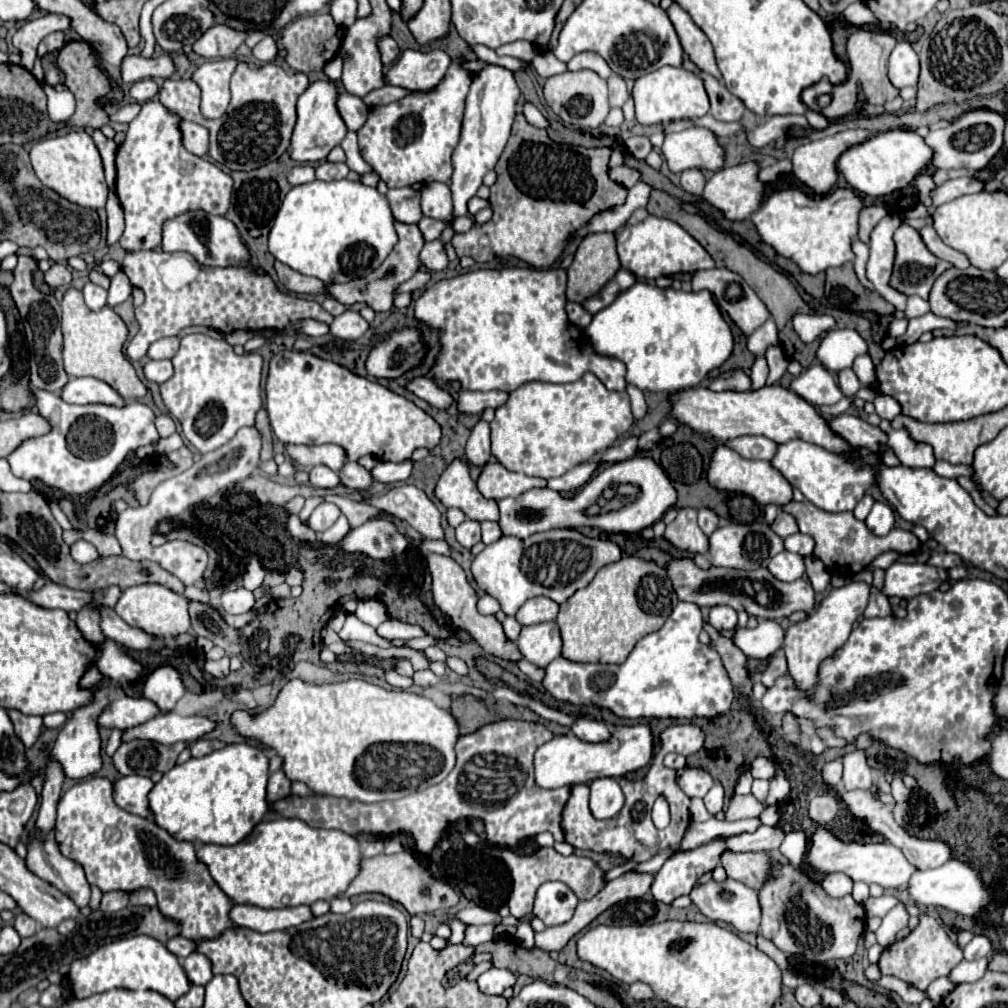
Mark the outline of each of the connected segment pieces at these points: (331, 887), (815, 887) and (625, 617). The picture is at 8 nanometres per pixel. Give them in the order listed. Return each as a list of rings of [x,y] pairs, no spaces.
[[[265,819],[237,845],[203,845],[197,851],[207,863],[211,877],[235,901],[263,909],[283,907],[283,895],[291,897],[291,907],[311,905],[317,899],[331,901],[343,895],[361,871],[359,841],[333,829],[313,829],[299,819]]]
[[[775,863],[773,879],[759,891],[759,901],[763,909],[759,935],[775,943],[783,953],[801,955],[809,963],[827,963],[829,959],[851,957],[865,931],[865,911],[851,895],[831,899],[819,883],[809,881],[795,865],[781,867]]]
[[[625,555],[617,563],[609,563],[599,569],[595,579],[587,587],[579,589],[561,605],[557,625],[563,637],[563,657],[577,663],[623,663],[639,639],[663,627],[675,605],[677,595],[673,591],[667,571],[655,561]]]

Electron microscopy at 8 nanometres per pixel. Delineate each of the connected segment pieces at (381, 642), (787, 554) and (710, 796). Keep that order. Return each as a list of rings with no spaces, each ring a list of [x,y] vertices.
[[[353,613],[347,615],[347,621],[345,621],[343,629],[339,631],[339,637],[341,637],[341,639],[359,639],[359,641],[367,641],[367,643],[373,643],[373,645],[379,645],[379,647],[391,647],[391,643],[389,643],[387,639],[379,637],[373,627],[361,623]]]
[[[781,551],[771,559],[769,571],[779,579],[779,581],[795,581],[805,573],[805,563],[803,557],[791,551]]]
[[[719,783],[713,785],[713,789],[705,795],[705,807],[711,815],[717,815],[723,807],[723,787]]]

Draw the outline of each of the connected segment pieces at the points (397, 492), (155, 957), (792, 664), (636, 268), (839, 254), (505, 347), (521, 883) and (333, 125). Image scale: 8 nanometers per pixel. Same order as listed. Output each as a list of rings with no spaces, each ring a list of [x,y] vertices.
[[[399,485],[389,489],[381,497],[371,497],[365,501],[409,523],[427,539],[443,539],[441,515],[437,507],[421,489],[413,485]]]
[[[135,935],[129,939],[107,943],[97,951],[93,951],[89,957],[73,961],[69,971],[69,983],[77,999],[85,999],[95,993],[123,987],[123,989],[151,989],[165,995],[171,1001],[177,1001],[191,987],[179,959],[163,943],[147,935]]]
[[[851,581],[849,585],[841,589],[831,589],[829,595],[819,603],[819,607],[801,623],[795,623],[787,629],[785,635],[785,655],[789,663],[789,675],[795,681],[795,687],[803,693],[811,693],[817,687],[817,675],[819,667],[827,657],[833,657],[837,649],[841,649],[851,633],[851,623],[865,611],[867,607],[867,597],[869,597],[869,585],[867,583],[855,583]]]
[[[649,215],[637,225],[621,229],[621,233],[617,235],[617,253],[621,259],[621,267],[629,269],[635,277],[643,279],[657,279],[675,273],[695,273],[699,269],[715,267],[711,255],[681,225],[653,215]]]
[[[783,189],[775,191],[751,219],[767,245],[779,255],[793,259],[801,271],[815,275],[855,259],[851,243],[857,239],[857,215],[861,207],[863,203],[855,189],[835,189],[817,199],[807,197],[801,189]]]
[[[503,267],[503,269],[477,269],[477,271],[469,271],[467,275],[459,275],[459,277],[453,277],[453,279],[443,279],[439,283],[435,283],[433,287],[429,287],[417,301],[415,301],[415,317],[425,323],[425,325],[431,325],[431,327],[439,327],[441,329],[441,343],[443,343],[443,351],[439,355],[439,361],[435,363],[433,371],[431,371],[431,377],[437,377],[441,383],[447,383],[447,381],[459,381],[463,389],[469,389],[469,391],[515,391],[519,385],[523,383],[529,383],[529,381],[549,381],[549,383],[569,383],[569,381],[577,381],[583,377],[583,373],[591,371],[595,373],[607,389],[611,391],[625,391],[627,387],[627,381],[625,381],[625,365],[619,361],[619,359],[613,359],[613,357],[603,357],[603,355],[597,355],[589,343],[589,339],[569,323],[567,319],[567,311],[565,311],[565,303],[567,303],[567,297],[565,297],[565,283],[567,283],[567,273],[563,269],[547,269],[547,271],[535,271],[535,269],[509,269],[509,267]]]
[[[543,847],[533,855],[517,855],[511,849],[499,849],[503,863],[507,865],[511,879],[513,879],[513,887],[511,887],[511,895],[509,895],[509,909],[513,917],[525,917],[531,913],[533,909],[533,899],[535,899],[535,891],[541,883],[545,881],[563,881],[565,885],[569,885],[573,889],[573,893],[583,901],[583,899],[591,899],[595,897],[601,889],[603,889],[603,871],[585,857],[577,857],[577,855],[559,855],[553,847]]]
[[[315,81],[297,101],[297,125],[291,137],[291,157],[295,161],[319,161],[329,155],[347,135],[347,125],[337,111],[337,85],[333,81]]]

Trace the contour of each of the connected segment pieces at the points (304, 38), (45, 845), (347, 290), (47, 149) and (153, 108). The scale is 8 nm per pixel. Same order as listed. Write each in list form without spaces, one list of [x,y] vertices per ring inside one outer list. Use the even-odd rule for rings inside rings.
[[[321,13],[321,15],[307,15],[307,17],[299,17],[295,23],[291,23],[289,27],[283,29],[281,37],[277,39],[277,47],[279,51],[283,49],[285,55],[285,63],[301,73],[311,73],[311,71],[323,71],[323,67],[337,57],[339,47],[341,47],[341,39],[345,35],[345,29],[339,27],[331,13]]]
[[[37,827],[29,831],[29,843],[27,843],[27,857],[25,865],[31,873],[41,877],[43,881],[57,887],[63,895],[73,899],[77,907],[87,907],[89,903],[89,883],[85,879],[83,867],[73,861],[65,859],[57,847],[55,841],[55,829],[41,839],[37,835]]]
[[[395,221],[395,229],[397,229],[397,235],[399,235],[399,243],[393,247],[393,251],[381,263],[381,267],[377,267],[377,271],[371,271],[367,277],[353,279],[349,283],[327,283],[327,287],[325,287],[327,295],[333,297],[335,301],[339,301],[341,305],[347,305],[347,307],[353,305],[355,301],[365,301],[367,307],[371,307],[377,313],[389,311],[393,307],[395,289],[401,283],[405,283],[407,279],[411,279],[417,273],[417,269],[421,267],[419,251],[421,251],[421,247],[425,243],[425,237],[421,235],[421,231],[419,231],[419,227],[415,223],[407,225],[407,223],[397,223]]]
[[[83,129],[72,130],[64,136],[42,138],[31,149],[31,163],[39,181],[59,193],[63,199],[89,209],[101,209],[107,201],[107,183],[99,151]]]
[[[147,101],[141,113],[129,123],[127,137],[119,145],[115,155],[115,169],[117,169],[117,197],[125,211],[125,233],[119,245],[129,253],[141,249],[157,249],[161,247],[161,233],[163,223],[167,219],[175,219],[187,211],[205,211],[213,215],[225,215],[231,205],[233,193],[233,179],[215,167],[211,161],[189,153],[181,139],[179,139],[179,117],[171,115],[159,101]]]

